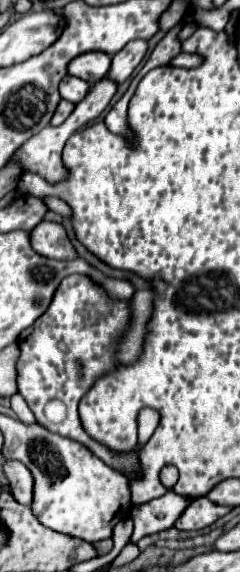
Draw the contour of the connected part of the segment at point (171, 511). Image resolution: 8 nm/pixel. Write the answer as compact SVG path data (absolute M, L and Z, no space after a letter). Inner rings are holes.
M169 465L161 470L160 478L162 482L169 485L169 490L164 496L132 508L132 520L134 520L132 542L138 542L140 538L144 538L148 534L156 534L156 532L172 528L176 524L176 520L182 516L182 512L188 508L190 498L184 498L184 496L176 494L172 490L175 480L166 480L166 477L176 477L177 482L179 478L178 469Z

